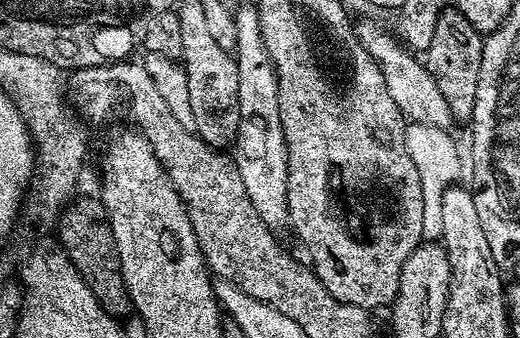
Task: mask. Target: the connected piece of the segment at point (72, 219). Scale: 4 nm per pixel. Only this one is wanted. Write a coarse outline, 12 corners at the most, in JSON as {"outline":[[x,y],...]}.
{"outline":[[95,196],[72,201],[58,232],[94,299],[124,319],[132,300]]}

